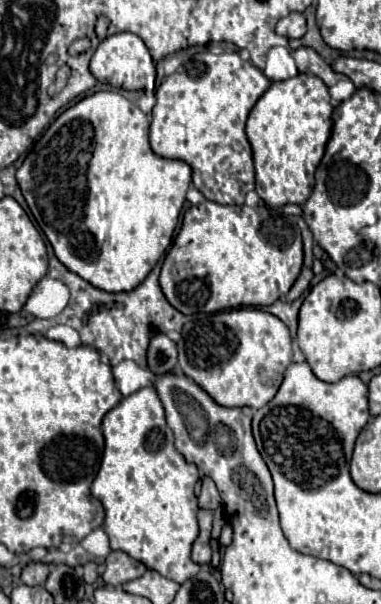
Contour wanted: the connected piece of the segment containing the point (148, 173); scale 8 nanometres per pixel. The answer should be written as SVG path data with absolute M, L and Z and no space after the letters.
M99 91L93 93L89 97L83 97L79 103L71 105L67 111L63 111L51 125L49 129L35 141L33 149L29 151L29 155L25 157L23 165L17 169L17 183L23 191L23 197L37 221L37 225L43 229L43 233L47 235L55 257L73 273L77 273L79 277L83 277L85 281L89 281L93 287L109 291L109 293L119 293L119 291L131 291L135 289L145 277L147 273L153 269L153 265L159 261L159 257L167 251L167 247L173 241L173 231L177 227L179 221L179 211L185 203L185 193L191 185L191 167L185 161L177 161L177 159L163 159L159 155L155 155L149 147L149 117L131 101L127 101L123 95L115 93L115 91Z

